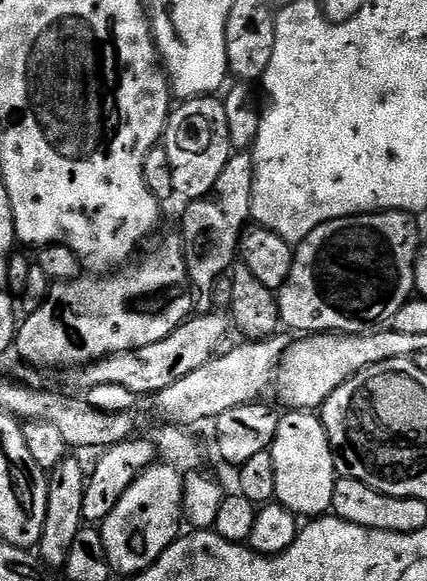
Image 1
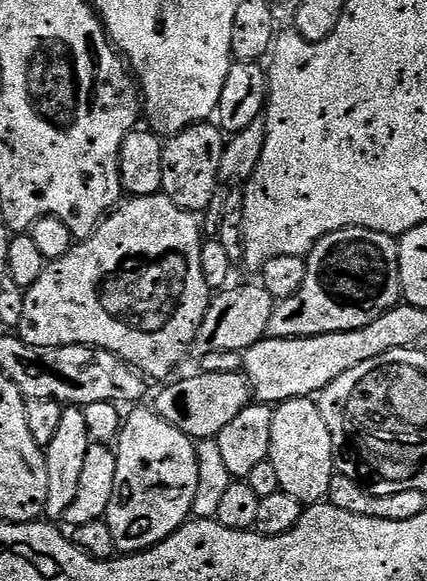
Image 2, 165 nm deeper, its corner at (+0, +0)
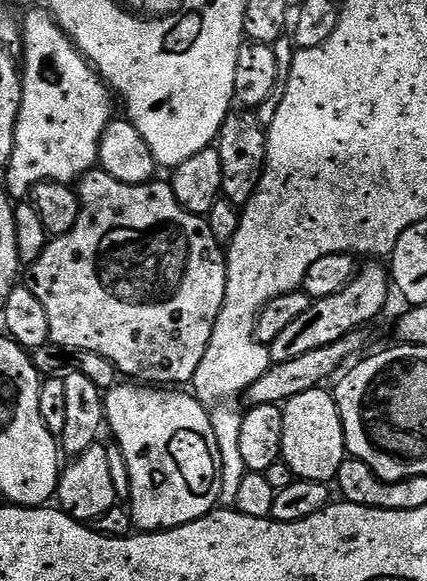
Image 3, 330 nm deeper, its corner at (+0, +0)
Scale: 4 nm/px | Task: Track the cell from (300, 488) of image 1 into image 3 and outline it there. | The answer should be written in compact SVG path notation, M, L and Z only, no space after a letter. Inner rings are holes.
M321 386L314 390L306 390L306 394L298 394L294 398L285 400L282 405L284 417L282 418L282 459L288 463L293 477L301 480L335 481L342 462L346 459L344 446L344 431L342 430L342 418L336 405L335 395L327 392L327 387Z

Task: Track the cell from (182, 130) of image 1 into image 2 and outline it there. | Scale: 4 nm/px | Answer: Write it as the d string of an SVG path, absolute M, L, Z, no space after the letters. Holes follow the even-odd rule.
M212 122L191 124L176 136L164 140L164 165L162 166L163 195L172 199L187 212L200 214L203 208L212 204L216 196L216 183L220 180L220 171L225 171L224 149L226 133L223 128Z

